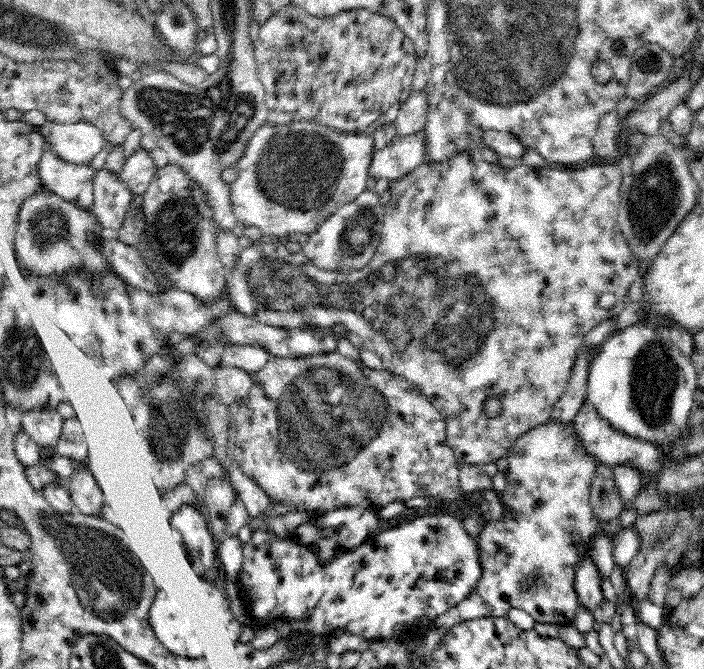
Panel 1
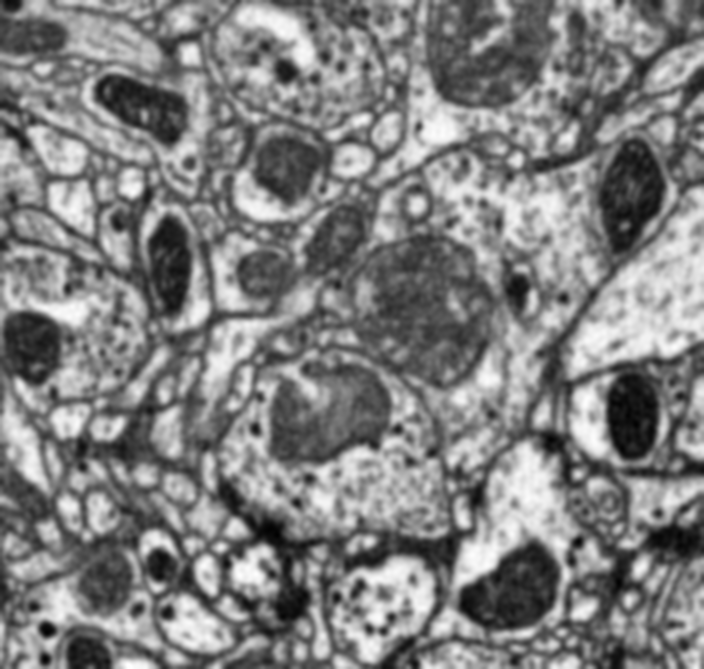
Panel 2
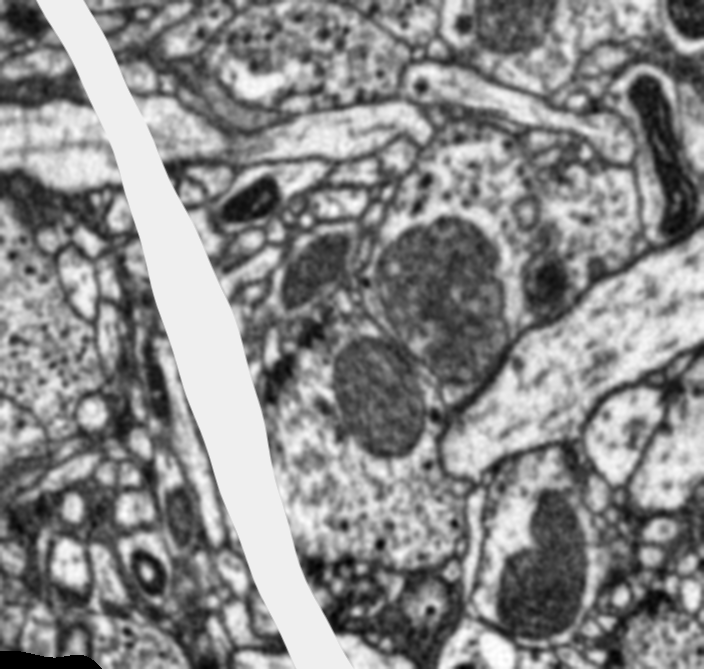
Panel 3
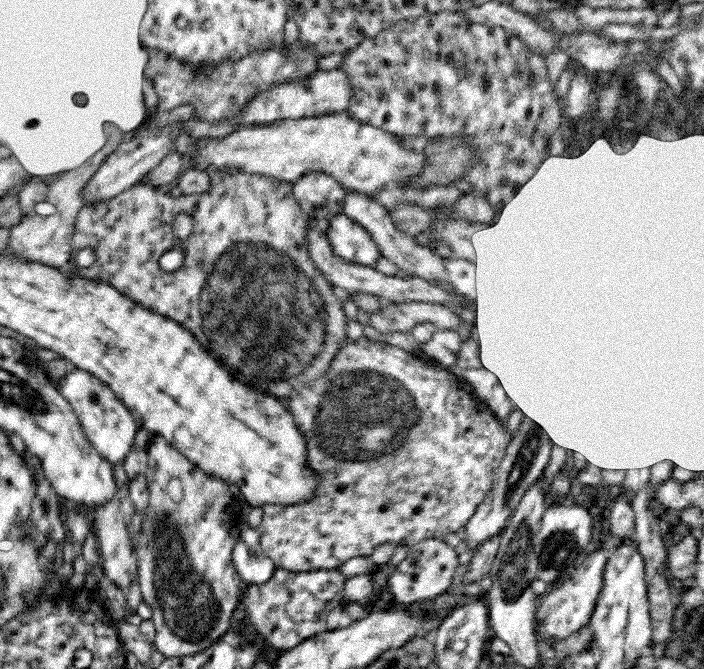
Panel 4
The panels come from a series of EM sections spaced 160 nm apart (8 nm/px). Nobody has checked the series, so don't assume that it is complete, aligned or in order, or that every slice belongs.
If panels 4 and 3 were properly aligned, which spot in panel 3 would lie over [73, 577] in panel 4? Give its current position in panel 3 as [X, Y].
[663, 577]

